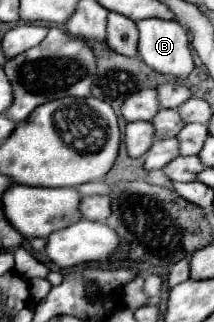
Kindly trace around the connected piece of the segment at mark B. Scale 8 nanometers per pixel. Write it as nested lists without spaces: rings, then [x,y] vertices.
[[[145,18],[135,22],[139,30],[137,52],[157,72],[185,78],[193,70],[187,30],[175,20]]]

